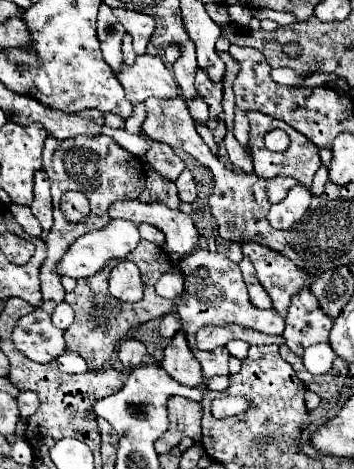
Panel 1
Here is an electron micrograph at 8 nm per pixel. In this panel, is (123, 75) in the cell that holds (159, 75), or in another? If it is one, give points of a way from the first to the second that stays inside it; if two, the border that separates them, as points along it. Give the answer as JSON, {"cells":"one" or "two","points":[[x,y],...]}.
{"cells":"one","points":[[141,69]]}

